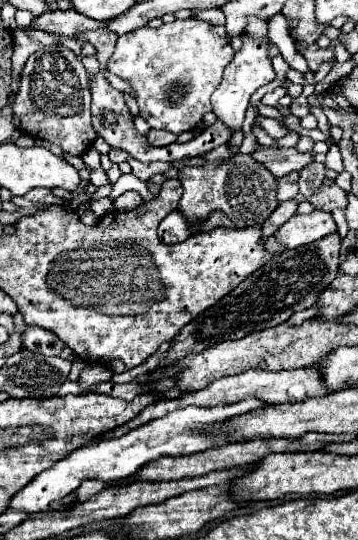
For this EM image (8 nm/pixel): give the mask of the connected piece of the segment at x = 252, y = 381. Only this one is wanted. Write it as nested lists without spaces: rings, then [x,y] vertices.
[[[307,367],[307,369],[289,369],[289,371],[245,371],[245,373],[239,373],[239,375],[233,375],[233,377],[223,377],[223,379],[217,379],[213,381],[211,385],[207,385],[205,389],[201,391],[193,391],[193,393],[187,393],[185,397],[181,399],[161,399],[157,401],[155,405],[149,405],[147,409],[143,409],[141,415],[137,415],[133,421],[125,423],[123,427],[103,435],[103,437],[97,437],[95,441],[101,441],[101,439],[107,439],[107,437],[121,437],[121,435],[127,435],[131,429],[135,427],[141,427],[145,423],[149,423],[151,419],[157,419],[157,417],[163,417],[175,409],[183,409],[187,405],[197,405],[197,407],[213,407],[213,403],[225,403],[225,401],[235,401],[235,399],[249,399],[249,397],[255,397],[255,399],[263,399],[263,403],[295,403],[295,401],[305,401],[309,397],[321,397],[321,395],[327,395],[331,393],[325,383],[323,383],[323,375],[319,375],[319,369],[315,367]]]

